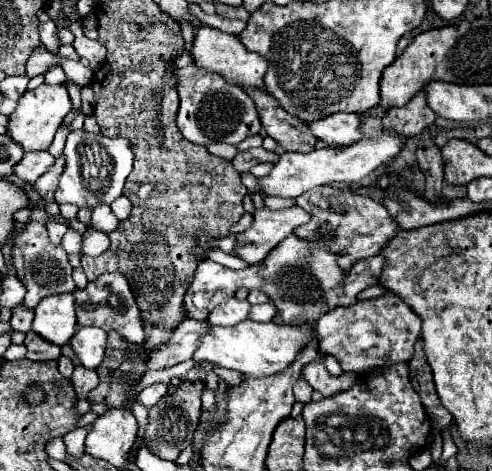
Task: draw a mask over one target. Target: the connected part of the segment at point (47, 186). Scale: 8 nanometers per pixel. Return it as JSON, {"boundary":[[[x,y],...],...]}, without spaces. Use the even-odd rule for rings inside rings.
{"boundary":[[[64,156],[56,158],[56,162],[50,166],[50,170],[34,182],[34,190],[38,192],[42,202],[52,202],[54,200],[54,192],[56,192],[58,178],[60,178],[62,170],[64,170]]]}

